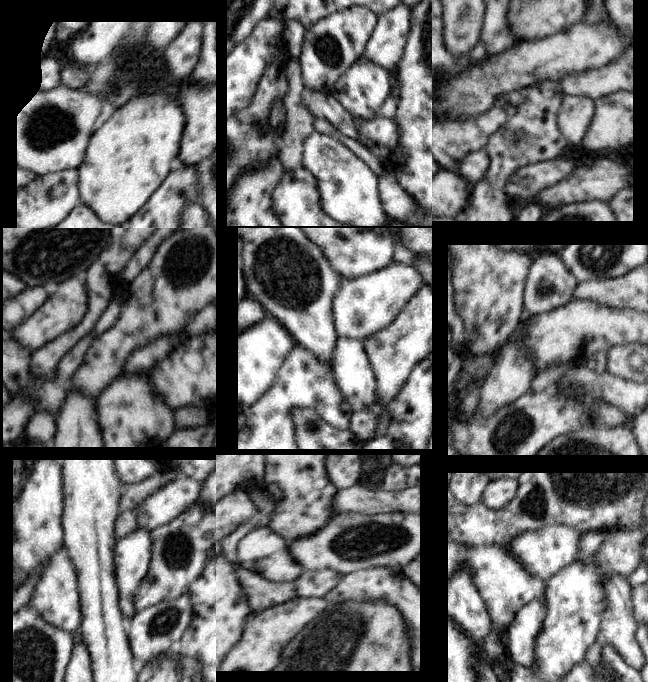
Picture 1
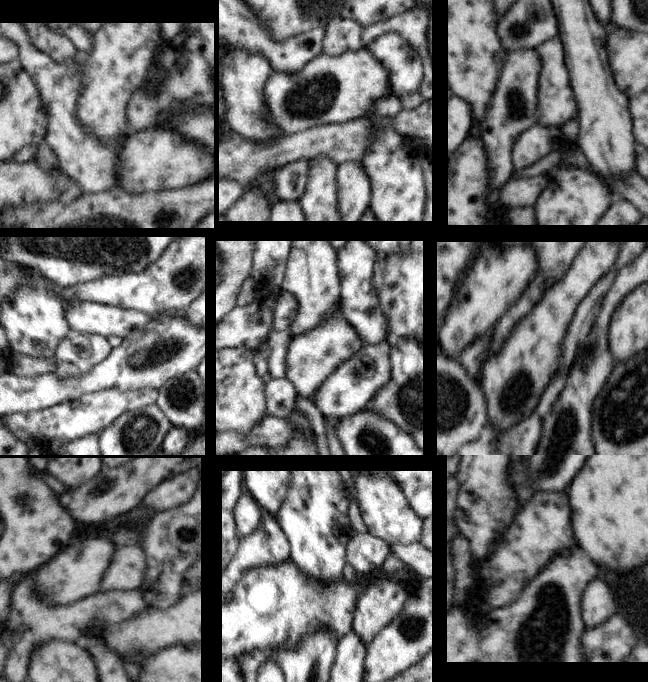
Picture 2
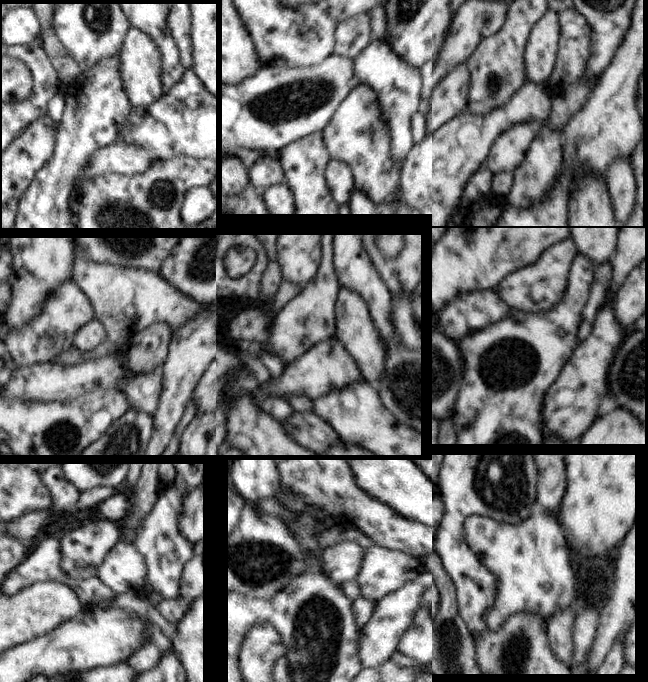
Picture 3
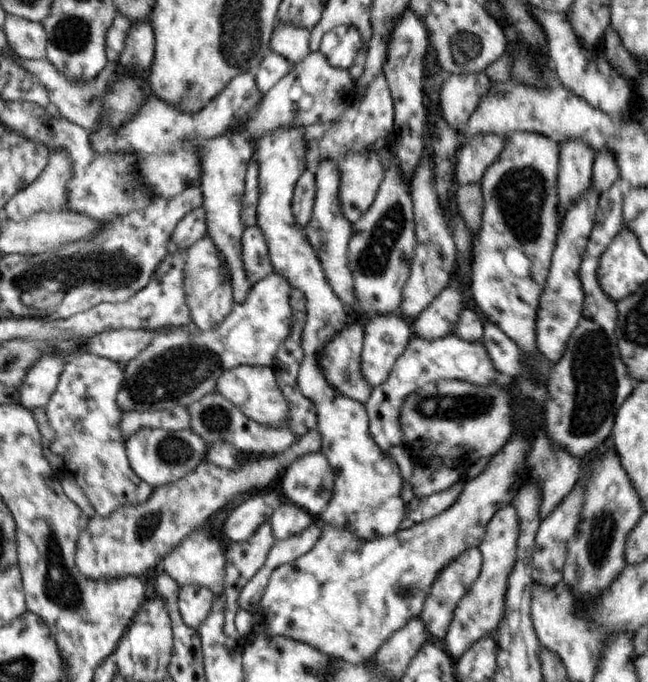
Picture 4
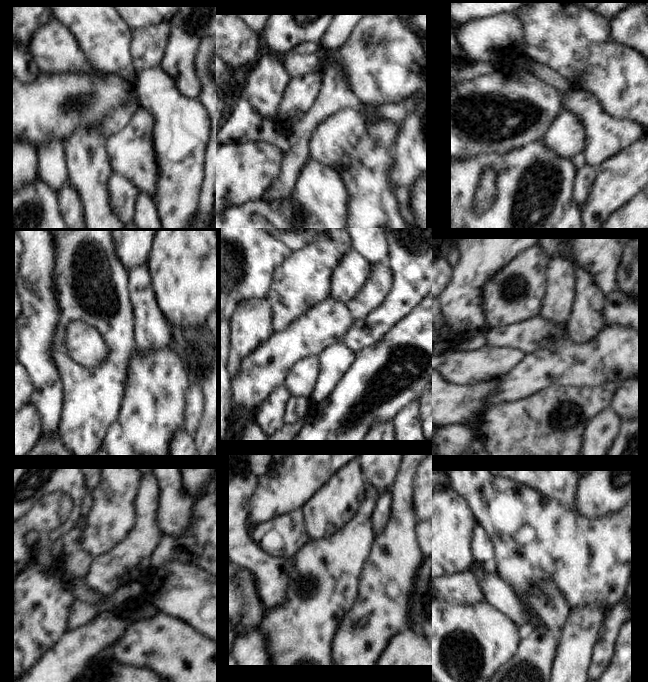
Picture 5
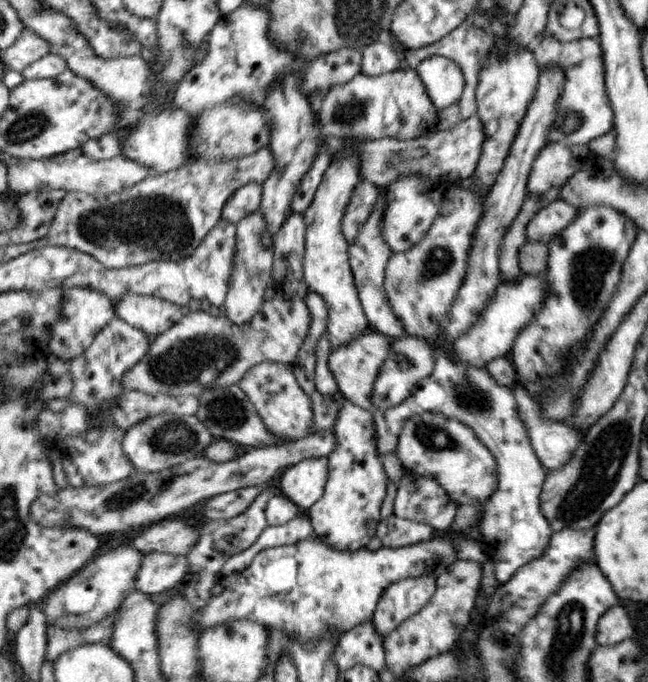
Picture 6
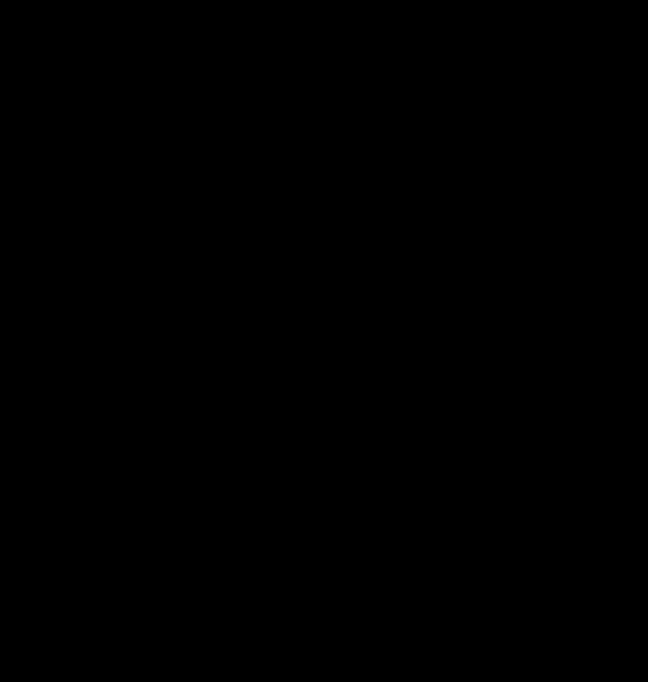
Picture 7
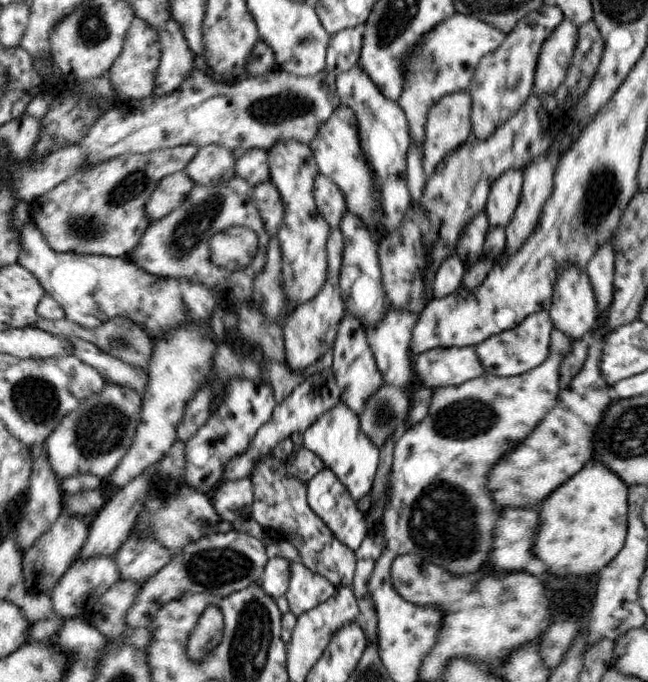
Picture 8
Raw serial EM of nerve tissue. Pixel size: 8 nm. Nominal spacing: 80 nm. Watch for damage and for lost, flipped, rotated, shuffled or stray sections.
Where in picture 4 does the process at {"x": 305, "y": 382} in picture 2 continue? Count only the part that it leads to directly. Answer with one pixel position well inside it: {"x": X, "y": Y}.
{"x": 340, "y": 360}

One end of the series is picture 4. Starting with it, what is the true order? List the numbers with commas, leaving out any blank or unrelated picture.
4, 6, 2, 1, 3, 8, 5

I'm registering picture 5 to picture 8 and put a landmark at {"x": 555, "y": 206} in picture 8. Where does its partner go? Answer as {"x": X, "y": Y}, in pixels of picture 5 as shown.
{"x": 363, "y": 371}

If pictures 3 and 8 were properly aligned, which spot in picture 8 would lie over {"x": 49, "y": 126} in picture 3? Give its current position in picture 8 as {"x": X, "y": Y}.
{"x": 27, "y": 129}

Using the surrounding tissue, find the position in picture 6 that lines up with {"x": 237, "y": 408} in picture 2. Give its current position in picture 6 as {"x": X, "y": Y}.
{"x": 287, "y": 425}

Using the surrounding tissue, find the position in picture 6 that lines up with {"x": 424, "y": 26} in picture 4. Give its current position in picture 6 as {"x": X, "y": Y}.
{"x": 535, "y": 91}

